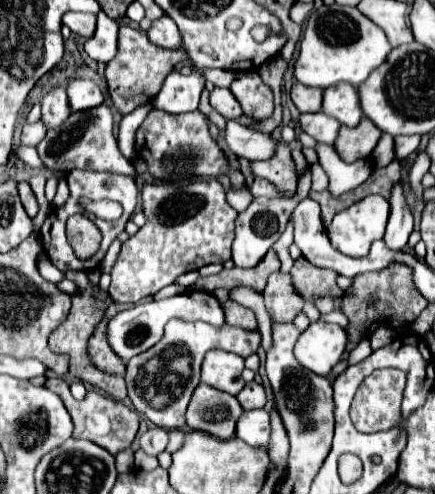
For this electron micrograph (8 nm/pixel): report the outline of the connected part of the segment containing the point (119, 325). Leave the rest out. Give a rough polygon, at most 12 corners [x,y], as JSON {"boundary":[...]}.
{"boundary":[[207,291],[141,303],[109,321],[127,363],[165,335],[171,319],[227,325]]}

